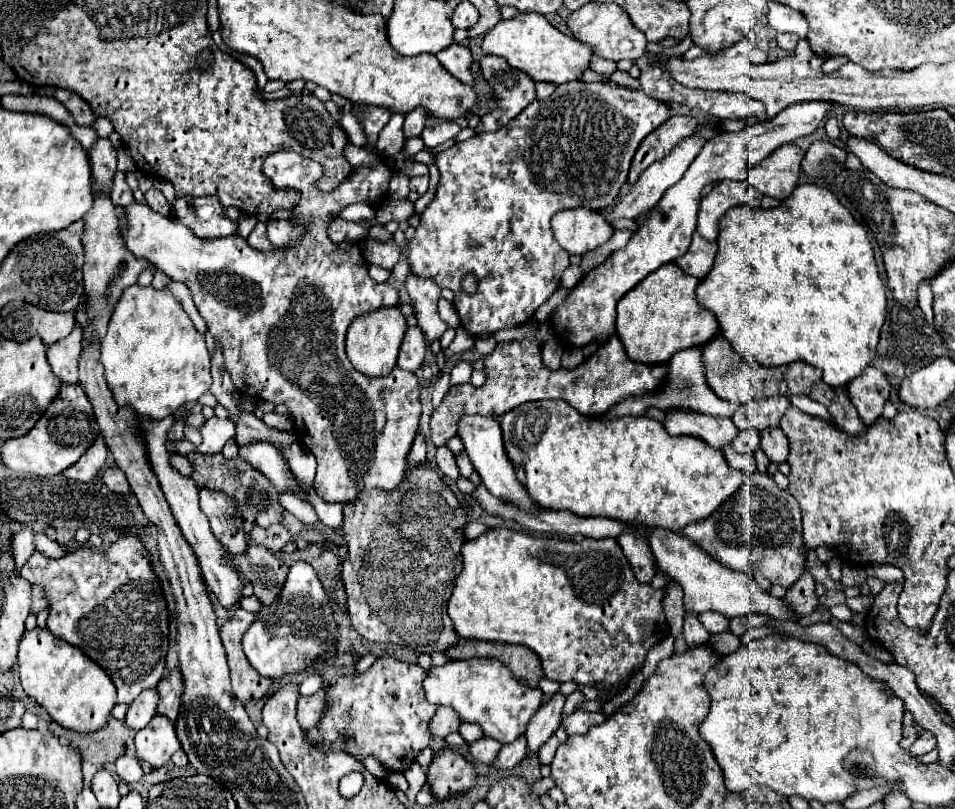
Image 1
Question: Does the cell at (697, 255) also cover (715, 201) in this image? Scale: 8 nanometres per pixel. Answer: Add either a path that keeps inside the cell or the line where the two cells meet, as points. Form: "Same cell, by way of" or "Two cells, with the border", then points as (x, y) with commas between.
Two cells, with the border (696, 231), (698, 231), (698, 234), (700, 234), (700, 236), (702, 236), (702, 238), (705, 238), (706, 240), (717, 240)

